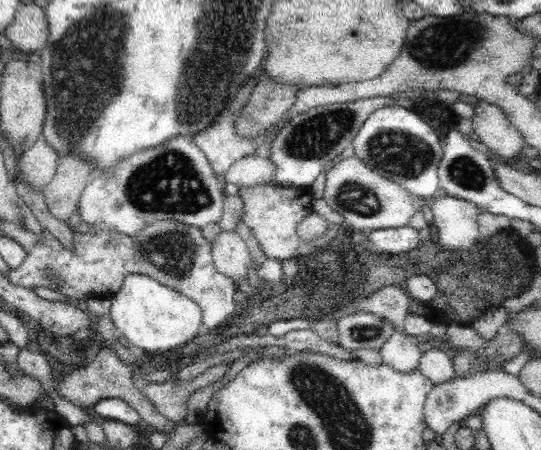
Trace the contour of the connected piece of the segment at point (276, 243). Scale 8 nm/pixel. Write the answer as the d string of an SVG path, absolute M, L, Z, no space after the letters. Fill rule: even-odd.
M270 182L239 187L238 195L242 199L243 224L250 229L269 260L276 263L283 259L297 258L298 225L300 225L300 221L304 221L310 213L313 213L314 193L312 186L284 187L276 182Z

